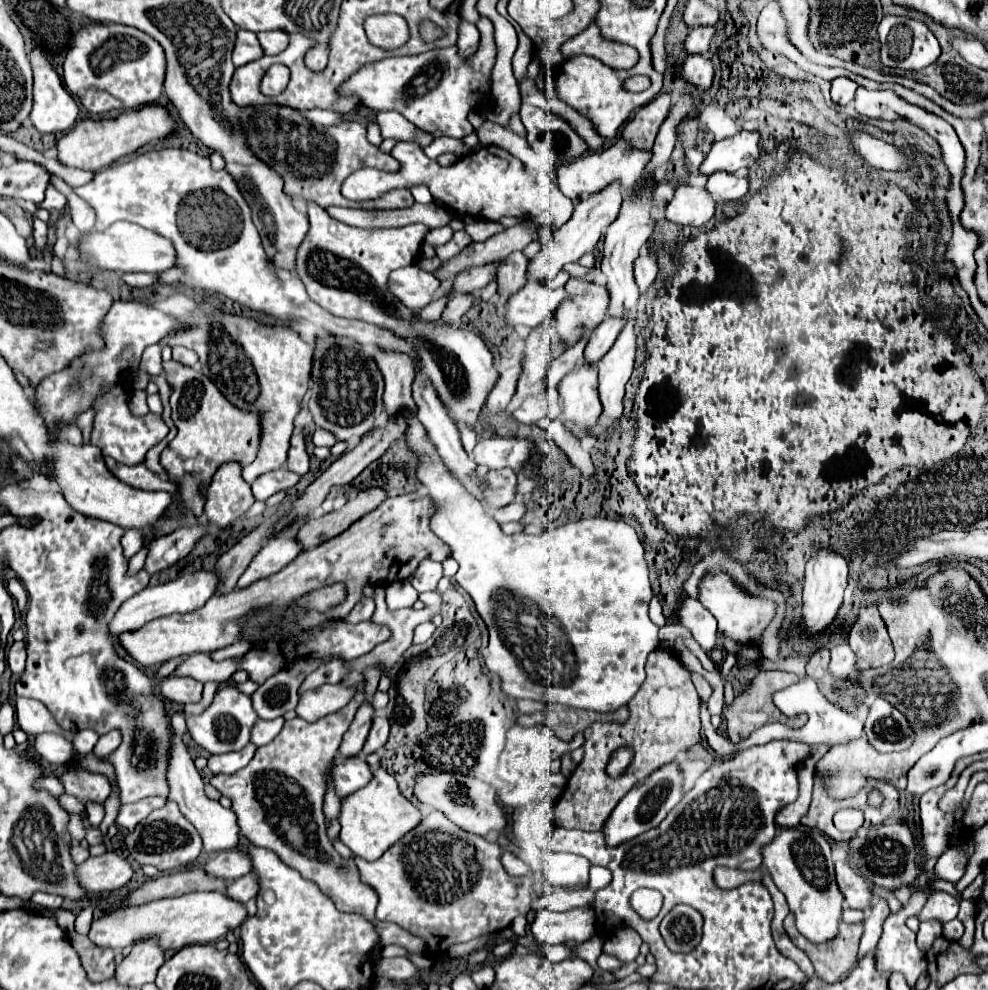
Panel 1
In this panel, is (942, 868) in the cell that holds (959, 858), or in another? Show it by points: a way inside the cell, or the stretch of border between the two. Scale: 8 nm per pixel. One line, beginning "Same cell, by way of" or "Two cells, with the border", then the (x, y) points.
Same cell, by way of (950, 860)

